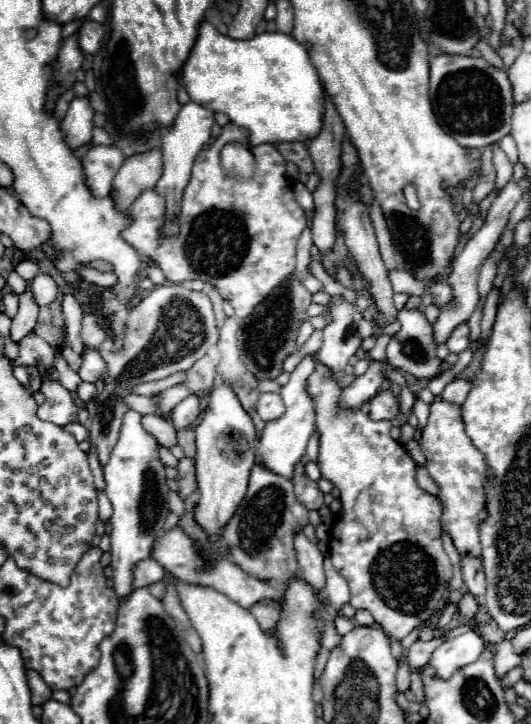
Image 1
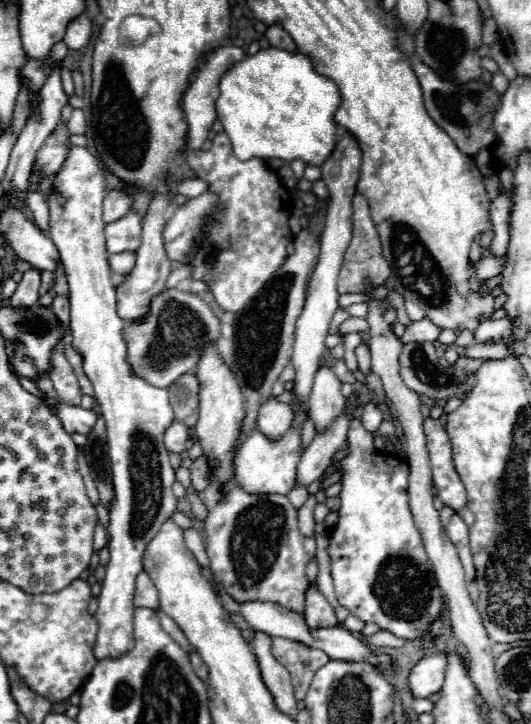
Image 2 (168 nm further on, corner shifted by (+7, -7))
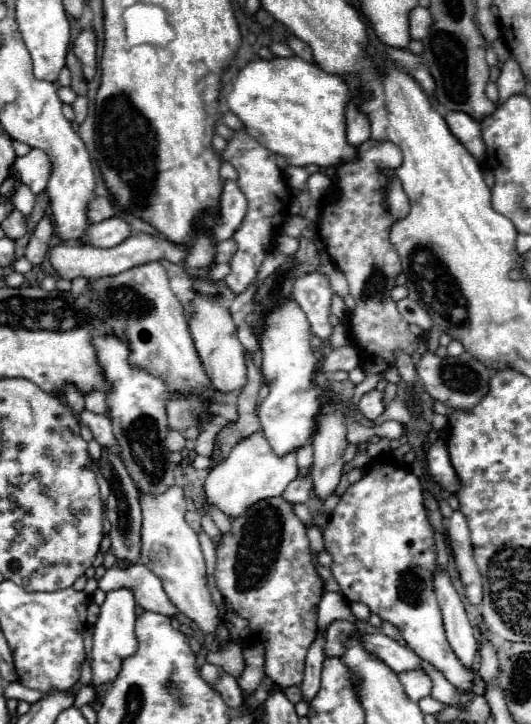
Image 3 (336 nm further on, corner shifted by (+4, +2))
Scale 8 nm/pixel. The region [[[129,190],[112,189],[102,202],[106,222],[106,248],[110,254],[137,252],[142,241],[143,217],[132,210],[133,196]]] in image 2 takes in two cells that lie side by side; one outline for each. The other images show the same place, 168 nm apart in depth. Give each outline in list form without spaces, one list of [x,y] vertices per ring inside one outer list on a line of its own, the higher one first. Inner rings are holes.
[[[112,189],[102,202],[102,216],[106,223],[115,222],[132,210],[133,196],[129,190]]]
[[[129,210],[123,218],[106,223],[106,248],[110,254],[137,252],[142,241],[143,217],[135,210]]]

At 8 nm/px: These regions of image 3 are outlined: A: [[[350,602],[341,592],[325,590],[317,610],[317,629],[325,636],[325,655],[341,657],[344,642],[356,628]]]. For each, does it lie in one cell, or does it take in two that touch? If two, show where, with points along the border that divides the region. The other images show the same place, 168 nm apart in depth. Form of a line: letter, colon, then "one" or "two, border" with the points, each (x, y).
A: two, border (354, 623), (350, 620), (336, 619), (327, 627), (325, 635)

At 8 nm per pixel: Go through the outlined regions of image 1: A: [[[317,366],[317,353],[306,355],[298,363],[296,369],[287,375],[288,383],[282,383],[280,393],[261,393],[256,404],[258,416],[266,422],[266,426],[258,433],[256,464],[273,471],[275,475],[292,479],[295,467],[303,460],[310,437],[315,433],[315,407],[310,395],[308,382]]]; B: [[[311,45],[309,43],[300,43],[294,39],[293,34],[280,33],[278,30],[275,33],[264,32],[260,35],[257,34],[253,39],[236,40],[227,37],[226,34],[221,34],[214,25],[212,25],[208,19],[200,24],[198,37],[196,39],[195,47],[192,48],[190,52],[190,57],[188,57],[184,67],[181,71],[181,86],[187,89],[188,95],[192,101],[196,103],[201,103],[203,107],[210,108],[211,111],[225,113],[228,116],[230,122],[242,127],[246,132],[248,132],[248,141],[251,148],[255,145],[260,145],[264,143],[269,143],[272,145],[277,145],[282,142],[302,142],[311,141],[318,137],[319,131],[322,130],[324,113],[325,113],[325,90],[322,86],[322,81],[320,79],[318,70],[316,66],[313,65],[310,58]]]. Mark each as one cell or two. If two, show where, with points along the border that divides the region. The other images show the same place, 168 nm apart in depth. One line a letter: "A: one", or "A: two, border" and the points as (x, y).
A: two, border (279, 393), (284, 406), (284, 412), (278, 418), (266, 422)
B: one

